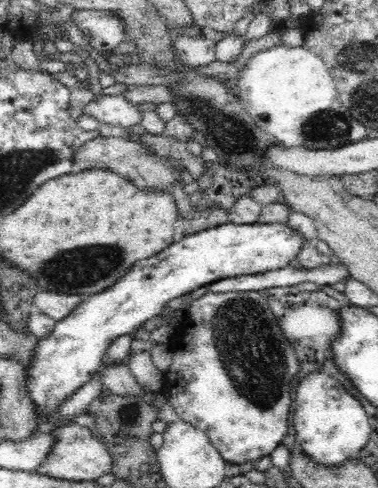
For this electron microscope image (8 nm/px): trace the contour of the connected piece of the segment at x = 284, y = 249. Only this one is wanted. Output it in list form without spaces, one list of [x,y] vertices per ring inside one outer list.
[[[229,222],[212,229],[185,235],[179,243],[169,245],[153,257],[137,261],[111,287],[83,297],[83,300],[75,306],[75,311],[63,321],[59,321],[51,334],[38,338],[31,361],[24,373],[27,382],[26,390],[38,417],[53,415],[59,409],[59,403],[63,399],[71,397],[75,390],[83,387],[96,373],[111,343],[119,336],[130,335],[133,331],[137,331],[152,317],[161,315],[171,299],[185,293],[189,294],[198,287],[208,286],[221,278],[255,275],[287,267],[300,255],[306,243],[303,235],[291,229],[286,223],[257,222],[253,225],[237,225]]]

